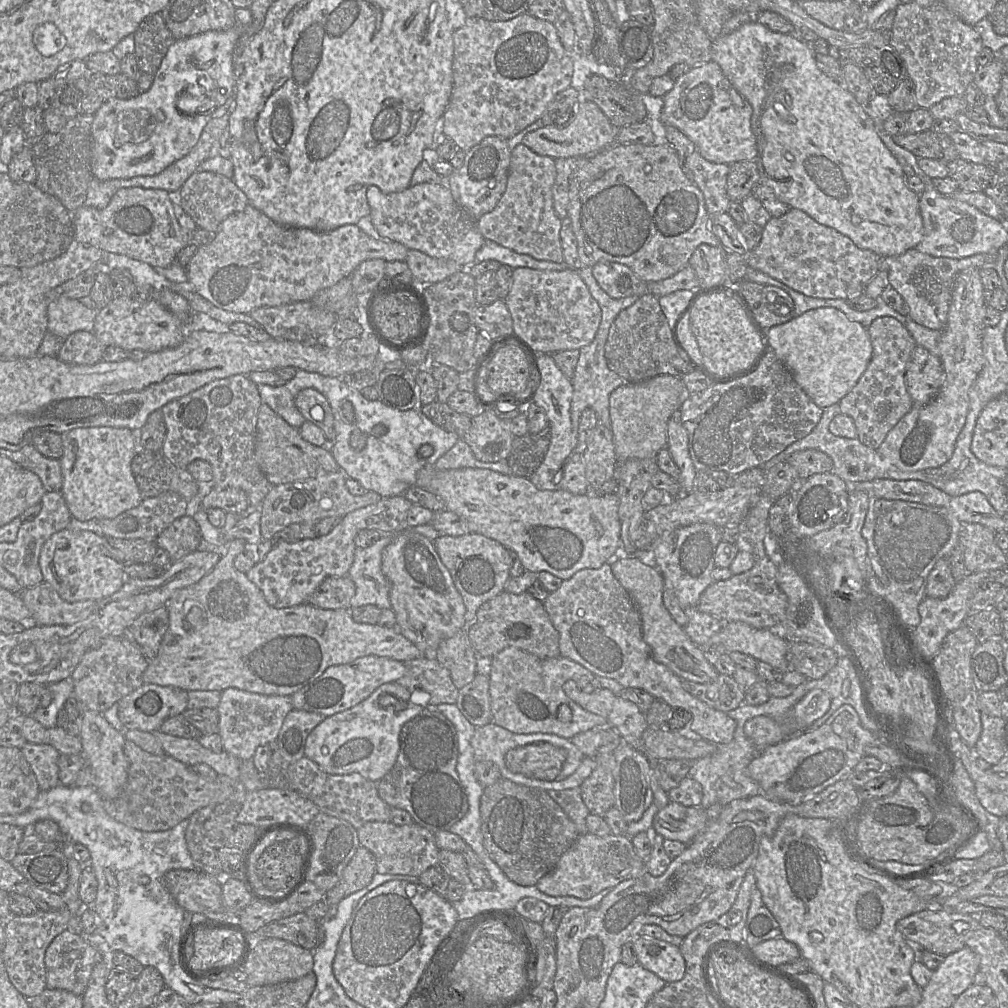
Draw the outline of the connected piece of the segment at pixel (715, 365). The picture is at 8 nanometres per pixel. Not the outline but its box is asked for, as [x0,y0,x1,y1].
[690,291,768,378]

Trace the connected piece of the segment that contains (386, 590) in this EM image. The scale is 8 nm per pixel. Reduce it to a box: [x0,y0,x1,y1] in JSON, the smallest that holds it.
[347,534,395,610]

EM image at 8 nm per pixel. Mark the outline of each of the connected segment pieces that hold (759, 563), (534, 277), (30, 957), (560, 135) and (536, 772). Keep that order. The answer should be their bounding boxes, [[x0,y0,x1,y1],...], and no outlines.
[[697,493,787,629],[504,269,601,354],[2,841,98,998],[522,100,617,159],[505,742,567,781]]

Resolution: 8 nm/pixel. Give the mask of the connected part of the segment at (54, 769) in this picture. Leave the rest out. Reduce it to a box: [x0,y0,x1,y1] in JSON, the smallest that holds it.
[21,743,60,791]

